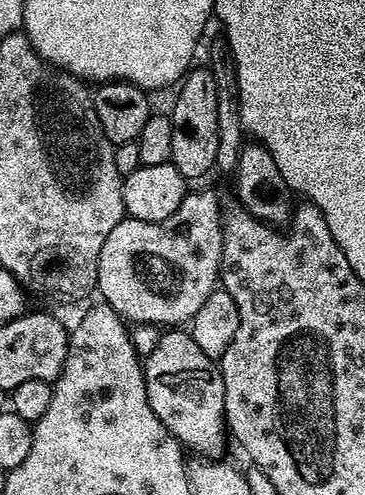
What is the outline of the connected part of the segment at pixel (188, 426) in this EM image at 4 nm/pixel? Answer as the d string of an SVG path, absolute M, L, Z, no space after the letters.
M172 328L156 342L156 347L143 359L144 383L154 416L179 440L185 451L196 456L219 459L224 450L224 385L220 367L198 344L191 333Z

